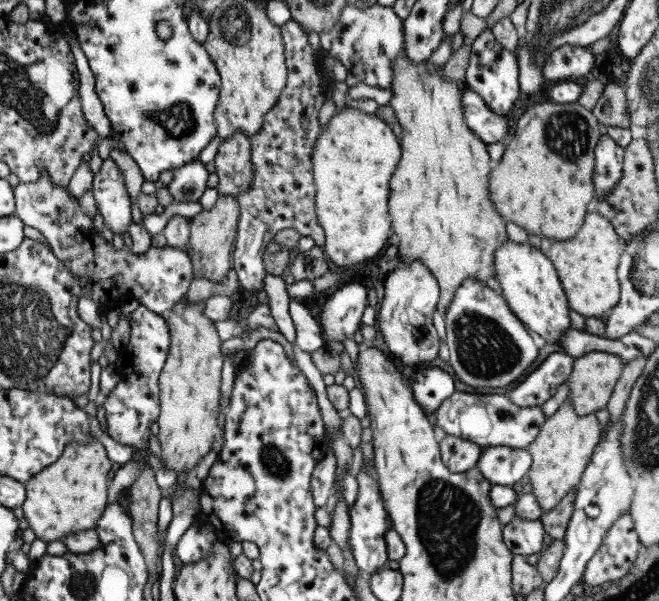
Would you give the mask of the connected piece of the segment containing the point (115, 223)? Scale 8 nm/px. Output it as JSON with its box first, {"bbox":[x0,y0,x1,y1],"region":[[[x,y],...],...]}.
{"bbox":[91,157,133,234],"region":[[[110,157],[103,160],[101,168],[93,176],[91,186],[97,208],[105,223],[116,234],[123,234],[132,221],[133,199],[125,185],[120,167]]]}

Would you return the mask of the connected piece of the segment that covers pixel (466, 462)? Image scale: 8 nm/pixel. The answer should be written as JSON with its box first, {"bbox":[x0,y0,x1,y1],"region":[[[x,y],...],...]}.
{"bbox":[439,435,482,473],"region":[[[448,435],[439,443],[442,462],[453,473],[465,473],[478,466],[482,448],[469,440]]]}

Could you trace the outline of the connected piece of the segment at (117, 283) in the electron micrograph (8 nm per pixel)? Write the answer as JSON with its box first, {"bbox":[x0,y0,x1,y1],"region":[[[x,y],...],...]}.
{"bbox":[13,162,194,315],"region":[[[38,162],[38,168],[42,170],[42,174],[36,182],[18,183],[13,188],[14,214],[26,226],[32,226],[42,233],[55,257],[66,269],[70,270],[74,277],[78,278],[83,294],[98,305],[99,314],[107,315],[110,310],[121,308],[128,304],[127,301],[136,299],[146,309],[161,315],[174,308],[186,296],[194,276],[194,266],[186,250],[180,250],[167,244],[160,248],[152,246],[139,255],[133,253],[125,245],[120,250],[116,250],[112,243],[104,239],[101,231],[94,227],[93,218],[86,214],[86,211],[80,206],[79,199],[73,197],[67,188],[54,184],[46,168],[42,166],[42,162]]]}

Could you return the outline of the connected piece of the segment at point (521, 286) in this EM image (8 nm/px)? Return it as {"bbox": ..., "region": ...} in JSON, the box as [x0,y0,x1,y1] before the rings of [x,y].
{"bbox":[494,239,571,346],"region":[[[508,239],[497,248],[494,267],[510,311],[528,326],[528,330],[540,335],[548,344],[560,346],[562,336],[566,336],[571,326],[571,309],[552,261],[529,242],[518,244]]]}

